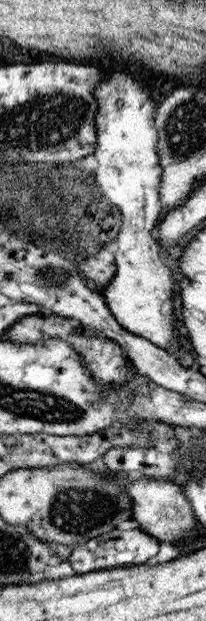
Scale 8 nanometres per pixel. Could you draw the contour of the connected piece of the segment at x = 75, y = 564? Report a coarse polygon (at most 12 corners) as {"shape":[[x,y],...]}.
{"shape":[[110,529],[77,545],[76,575],[137,566],[159,551],[139,529]]}

